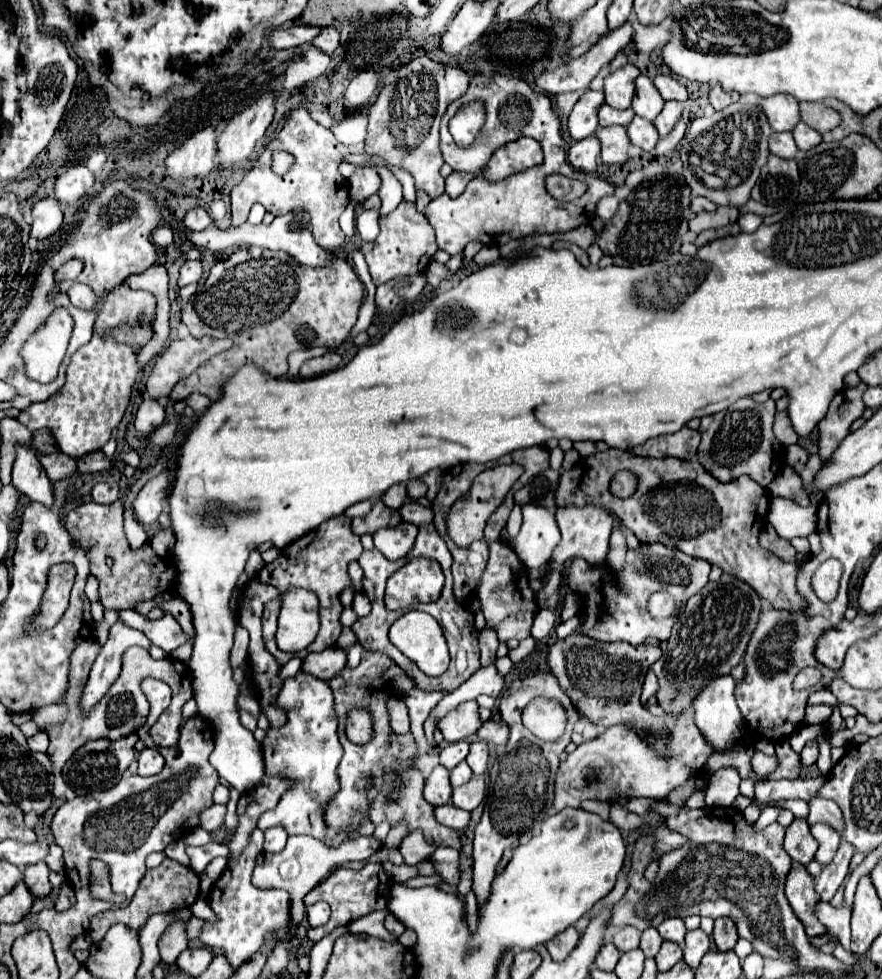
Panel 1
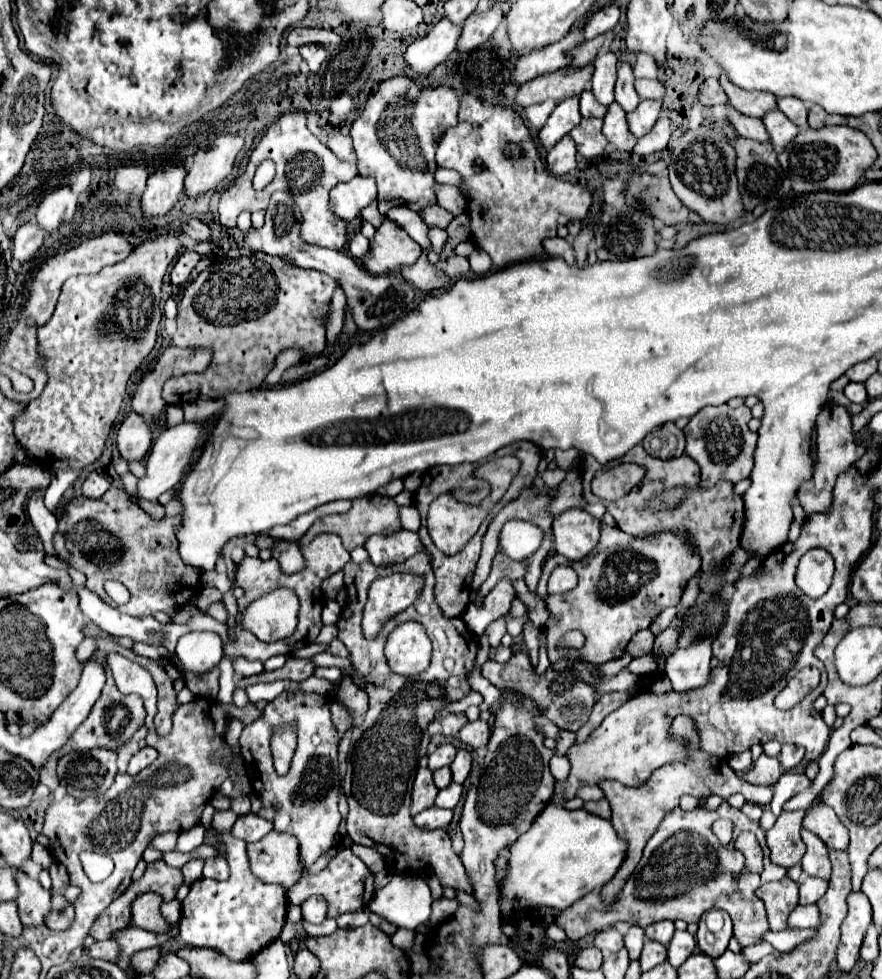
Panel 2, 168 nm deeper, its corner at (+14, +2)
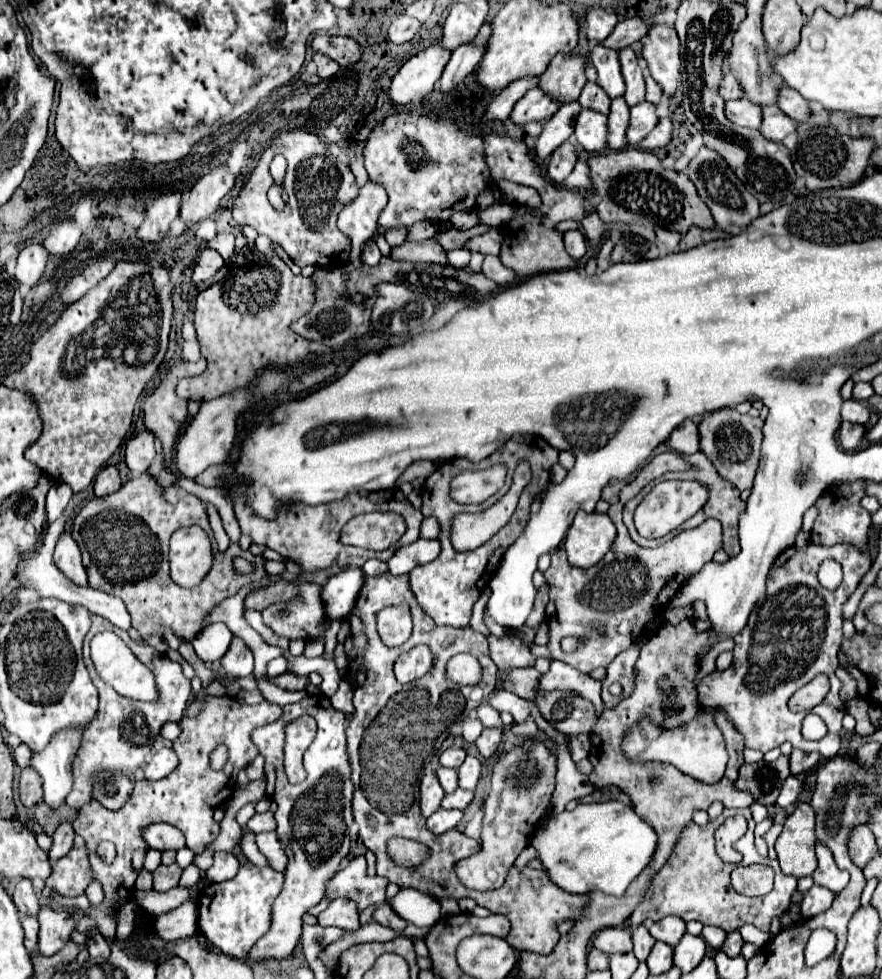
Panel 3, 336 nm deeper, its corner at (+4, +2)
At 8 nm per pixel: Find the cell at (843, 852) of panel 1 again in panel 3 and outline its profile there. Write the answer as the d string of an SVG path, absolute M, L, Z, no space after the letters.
M812 885L812 889L804 893L800 913L810 919L810 917L826 911L832 905L832 899L834 899L834 893L830 893L828 889L822 889L820 885Z

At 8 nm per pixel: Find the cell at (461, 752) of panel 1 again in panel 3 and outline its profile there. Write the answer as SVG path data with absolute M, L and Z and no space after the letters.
M450 747L450 749L446 749L446 751L440 755L440 765L442 765L442 767L454 767L454 769L458 769L458 767L462 765L464 757L466 757L466 751L464 751L464 749L460 749L460 747Z

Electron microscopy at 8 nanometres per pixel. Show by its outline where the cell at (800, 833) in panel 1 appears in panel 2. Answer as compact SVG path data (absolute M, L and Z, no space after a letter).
M808 809L782 811L782 815L774 823L774 827L766 833L770 859L774 865L790 869L800 863L802 855L806 853L806 845L800 839L802 819L806 817L806 813L808 813Z

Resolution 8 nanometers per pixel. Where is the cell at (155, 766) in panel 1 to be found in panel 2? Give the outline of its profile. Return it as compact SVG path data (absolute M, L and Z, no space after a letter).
M144 747L140 749L132 759L130 759L130 765L128 765L128 775L138 775L142 769L146 769L148 765L152 765L158 757L158 751L154 747Z

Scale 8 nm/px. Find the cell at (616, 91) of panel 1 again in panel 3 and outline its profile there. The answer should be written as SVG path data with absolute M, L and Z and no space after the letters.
M594 45L590 51L590 61L598 71L598 85L606 91L606 95L610 99L622 97L624 81L622 81L618 51L606 49L602 45Z

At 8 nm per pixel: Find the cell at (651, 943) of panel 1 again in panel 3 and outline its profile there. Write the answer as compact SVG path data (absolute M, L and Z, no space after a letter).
M638 925L636 931L632 933L632 941L634 941L634 955L638 961L646 961L646 957L650 955L656 939L648 933L648 929L644 925Z

